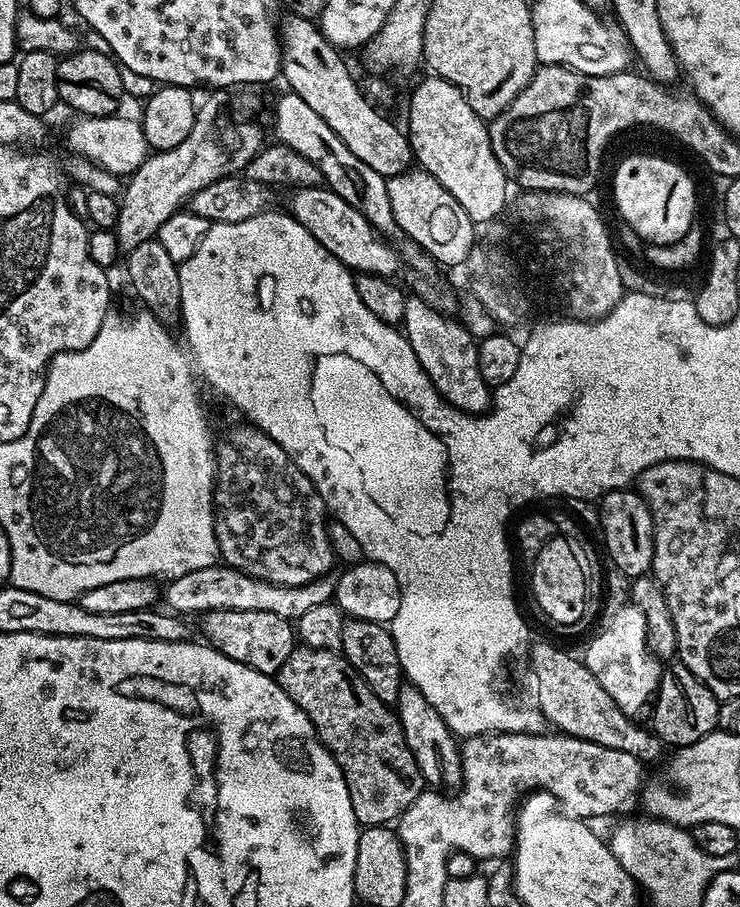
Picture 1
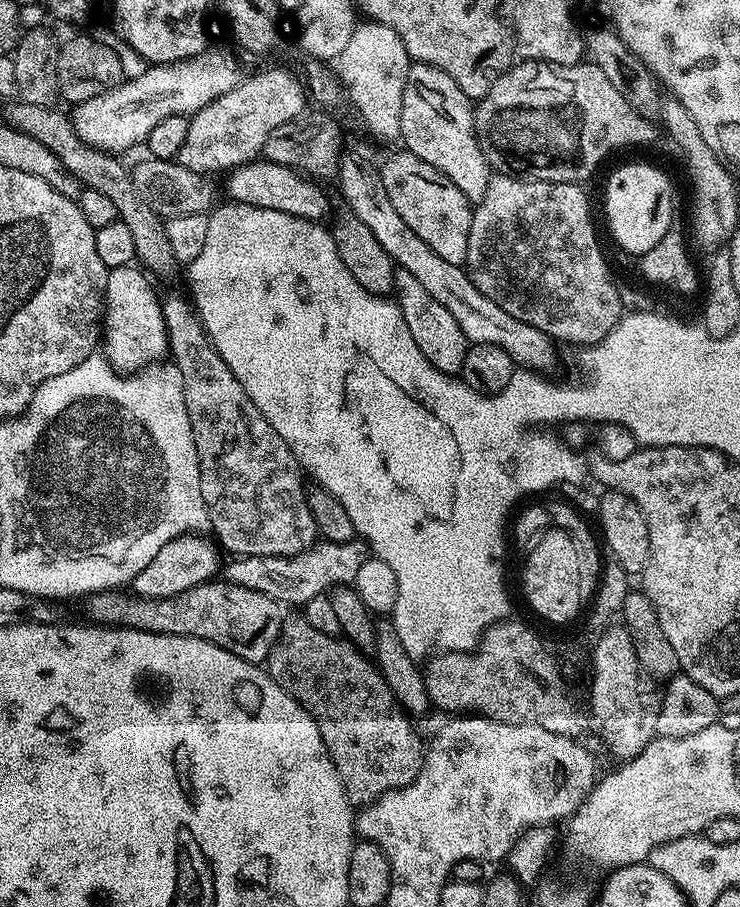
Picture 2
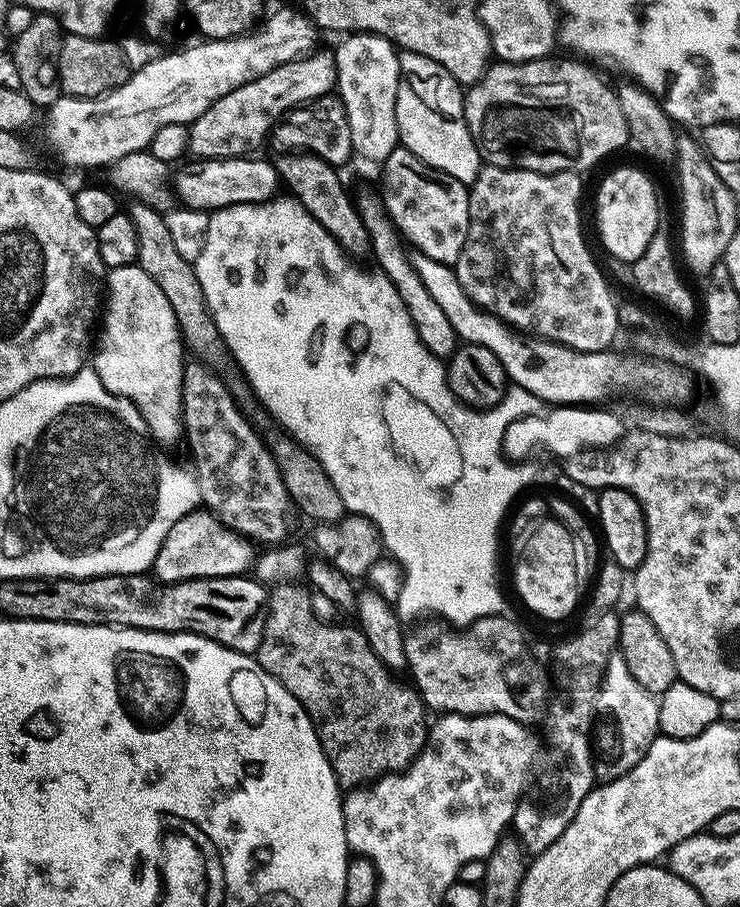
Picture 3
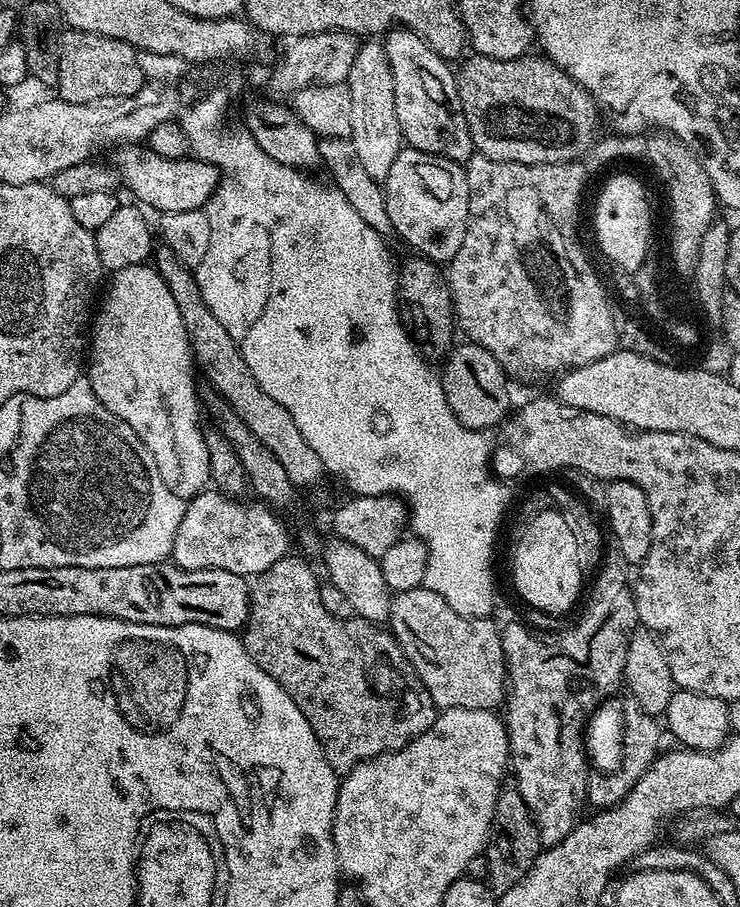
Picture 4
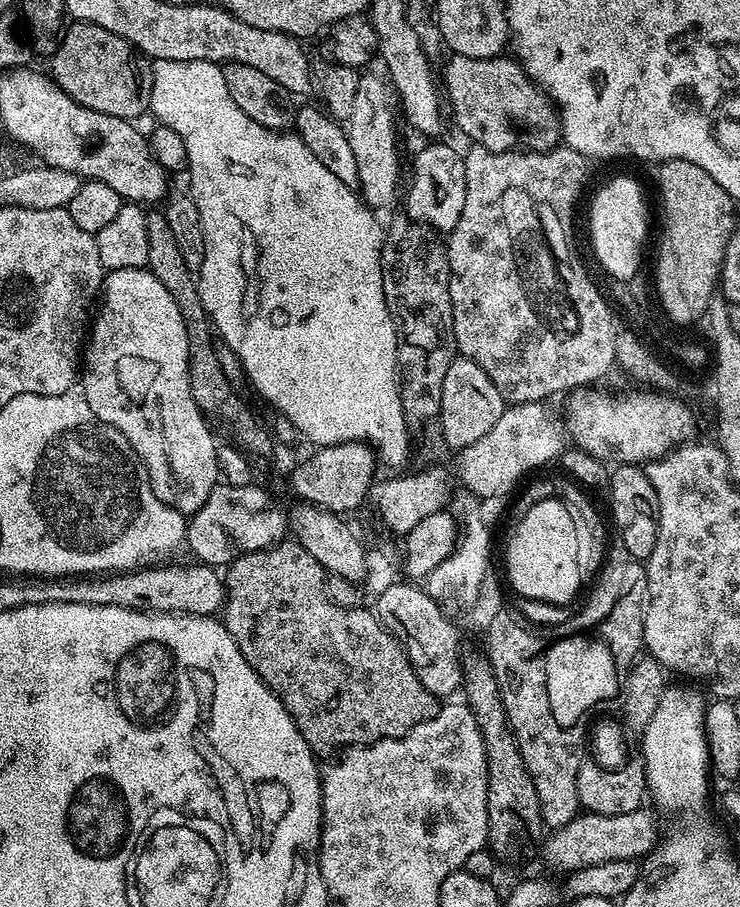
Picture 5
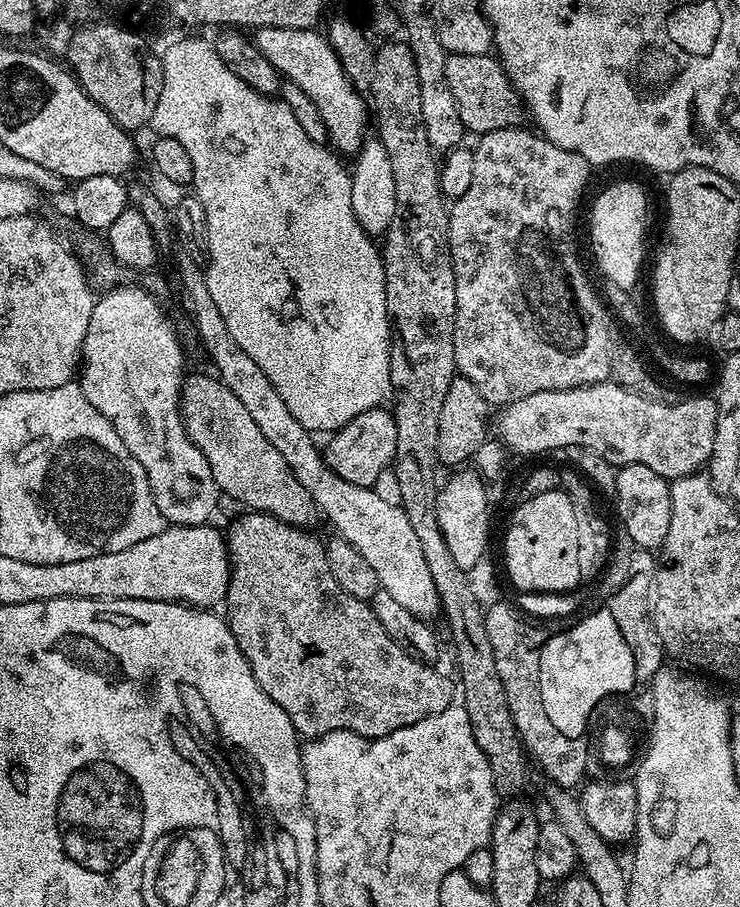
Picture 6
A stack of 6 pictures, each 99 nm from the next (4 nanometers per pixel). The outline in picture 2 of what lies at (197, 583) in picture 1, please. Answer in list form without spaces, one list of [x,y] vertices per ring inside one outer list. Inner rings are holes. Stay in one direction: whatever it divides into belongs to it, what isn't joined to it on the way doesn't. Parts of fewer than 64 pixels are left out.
[[[353,538],[346,542],[324,540],[313,544],[312,547],[297,556],[238,556],[229,559],[229,564],[223,565],[222,576],[224,574],[223,579],[227,583],[237,584],[258,594],[266,594],[266,598],[274,598],[282,606],[288,606],[288,604],[303,606],[306,602],[310,602],[310,598],[331,593],[334,588],[355,585],[356,575],[362,562],[366,562],[369,558],[369,549],[359,538]]]

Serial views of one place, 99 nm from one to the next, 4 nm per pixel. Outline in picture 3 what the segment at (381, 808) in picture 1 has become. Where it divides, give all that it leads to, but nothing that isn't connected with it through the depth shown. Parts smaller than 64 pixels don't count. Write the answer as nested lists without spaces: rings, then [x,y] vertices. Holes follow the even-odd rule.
[[[287,582],[271,589],[268,598],[268,616],[264,620],[264,633],[258,650],[254,653],[260,665],[306,710],[316,725],[320,745],[336,771],[341,789],[351,790],[390,772],[402,772],[428,743],[428,728],[424,724],[426,705],[411,683],[399,680],[370,650],[359,627],[347,628],[341,622],[320,620],[314,614],[312,592],[303,583]]]

